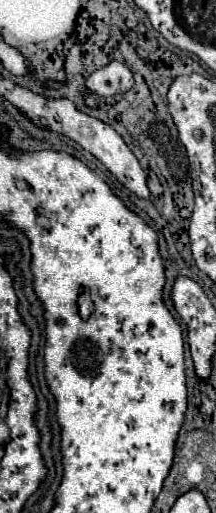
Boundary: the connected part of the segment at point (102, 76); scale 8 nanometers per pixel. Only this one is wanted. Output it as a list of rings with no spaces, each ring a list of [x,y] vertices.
[[[111,61],[105,67],[97,69],[89,79],[87,79],[87,105],[95,107],[97,99],[101,97],[111,97],[115,93],[125,93],[129,89],[133,89],[135,79],[131,69],[121,63],[121,61]]]

